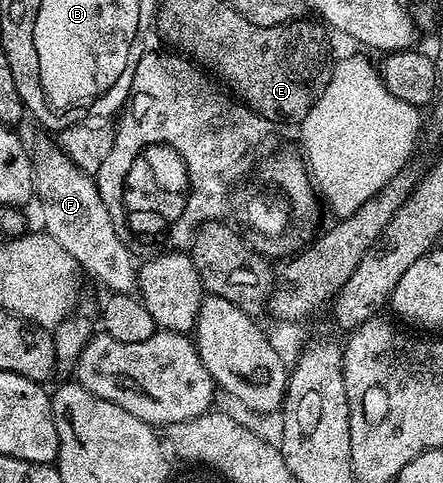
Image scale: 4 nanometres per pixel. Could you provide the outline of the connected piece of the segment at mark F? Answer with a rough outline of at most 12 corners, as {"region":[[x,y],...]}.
{"region":[[50,136],[30,150],[44,232],[108,292],[138,288],[94,178]]}

